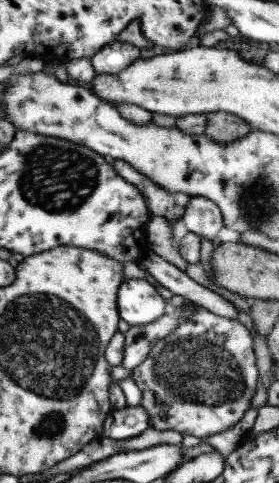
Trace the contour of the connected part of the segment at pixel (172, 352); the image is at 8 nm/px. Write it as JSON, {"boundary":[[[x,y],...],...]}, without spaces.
{"boundary":[[[189,302],[189,316],[185,316],[179,325],[173,329],[173,332],[167,334],[165,338],[155,342],[147,358],[145,358],[137,367],[129,373],[129,382],[135,387],[136,391],[141,392],[141,399],[138,403],[148,413],[148,427],[154,430],[175,430],[182,435],[193,435],[197,438],[205,438],[207,435],[215,435],[215,433],[221,433],[225,429],[229,429],[232,425],[235,425],[241,417],[243,412],[250,408],[249,401],[251,397],[255,395],[255,385],[257,383],[257,367],[255,366],[254,353],[252,351],[252,338],[247,332],[247,328],[243,326],[237,319],[231,320],[229,318],[219,317],[201,306]]]}

